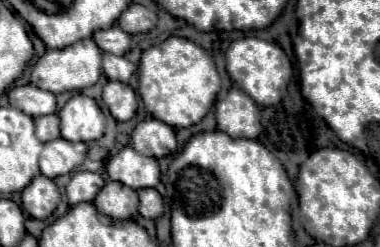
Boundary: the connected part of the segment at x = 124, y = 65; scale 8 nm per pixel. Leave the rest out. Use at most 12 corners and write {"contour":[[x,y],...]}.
{"contour":[[103,54],[109,80],[129,82],[135,66],[115,54]]}

